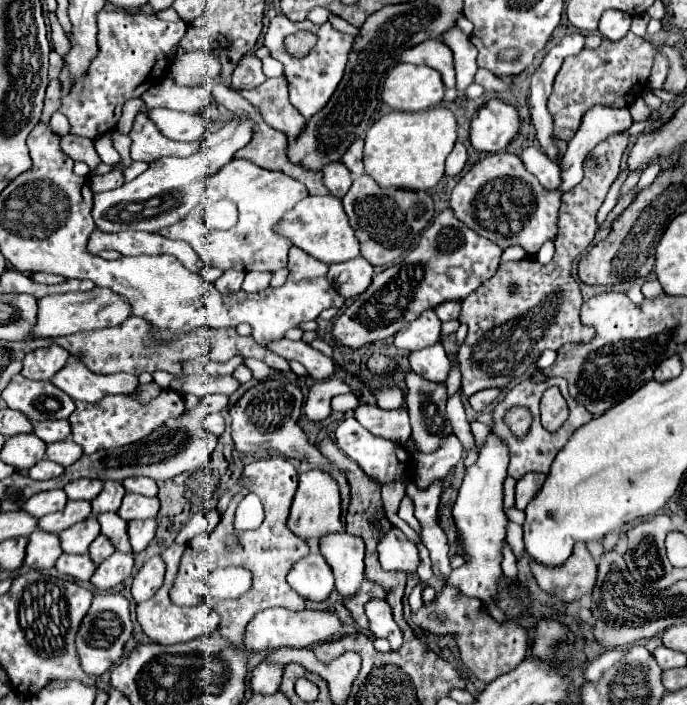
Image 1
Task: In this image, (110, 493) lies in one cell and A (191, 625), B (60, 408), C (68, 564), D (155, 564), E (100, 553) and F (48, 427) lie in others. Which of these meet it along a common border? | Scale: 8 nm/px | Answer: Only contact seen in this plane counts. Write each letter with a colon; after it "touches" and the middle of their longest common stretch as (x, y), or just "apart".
A: apart
B: apart
C: apart
D: apart
E: apart
F: apart

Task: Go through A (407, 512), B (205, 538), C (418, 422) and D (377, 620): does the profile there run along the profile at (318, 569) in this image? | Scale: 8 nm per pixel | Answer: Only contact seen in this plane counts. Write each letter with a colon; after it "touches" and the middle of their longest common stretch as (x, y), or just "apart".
A: apart
B: touches (289, 582)
C: apart
D: apart

